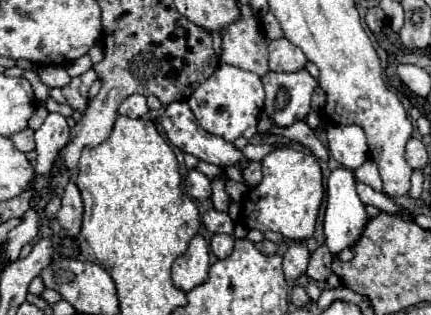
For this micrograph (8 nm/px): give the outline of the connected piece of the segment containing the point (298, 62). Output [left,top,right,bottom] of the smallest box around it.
[269,39,307,73]

